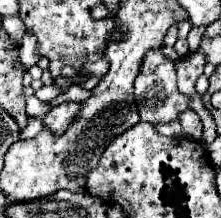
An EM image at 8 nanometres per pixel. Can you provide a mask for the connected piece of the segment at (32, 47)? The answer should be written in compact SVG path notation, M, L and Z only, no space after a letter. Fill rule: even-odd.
M27 32L27 34L23 36L23 44L19 46L19 60L21 60L21 64L25 66L25 70L29 70L31 66L37 64L39 58L41 58L41 56L39 56L39 52L37 52L37 40L35 40L35 36L33 36L31 32Z

